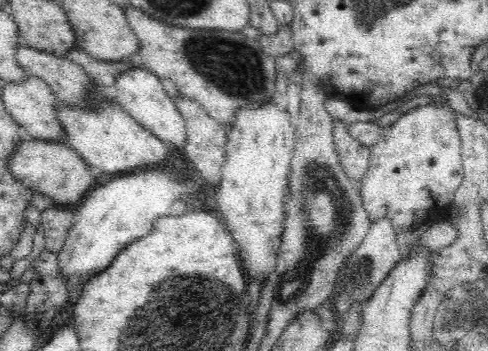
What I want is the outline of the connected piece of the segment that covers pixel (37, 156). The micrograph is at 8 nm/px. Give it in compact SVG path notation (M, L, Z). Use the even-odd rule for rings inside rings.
M26 138L15 146L7 164L16 180L26 188L48 196L57 206L70 207L71 204L76 204L78 200L82 200L86 190L96 183L86 161L60 141Z

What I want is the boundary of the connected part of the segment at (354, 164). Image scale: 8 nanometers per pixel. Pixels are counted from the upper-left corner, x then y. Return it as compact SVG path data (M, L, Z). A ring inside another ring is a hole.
M333 119L333 141L344 172L357 185L369 167L369 148L352 138L349 126L343 121Z

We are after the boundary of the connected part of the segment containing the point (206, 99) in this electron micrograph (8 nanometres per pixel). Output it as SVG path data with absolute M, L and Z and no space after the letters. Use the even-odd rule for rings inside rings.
M124 5L124 15L139 38L139 57L143 66L159 79L171 78L182 95L200 103L212 119L230 126L239 108L258 108L277 93L275 57L262 50L256 39L240 31L175 27L151 18L134 5Z

